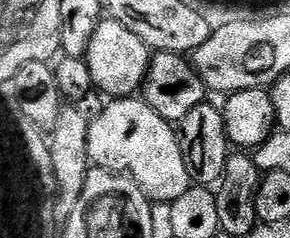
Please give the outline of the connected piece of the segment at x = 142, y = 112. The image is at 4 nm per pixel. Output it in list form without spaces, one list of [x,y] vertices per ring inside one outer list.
[[[143,98],[113,99],[96,117],[91,117],[89,158],[97,168],[128,176],[147,194],[148,199],[155,203],[171,204],[172,201],[182,198],[182,194],[186,194],[186,190],[194,184],[190,170],[186,166],[186,158],[182,154],[177,129],[166,118],[162,118],[162,114],[154,111]]]

